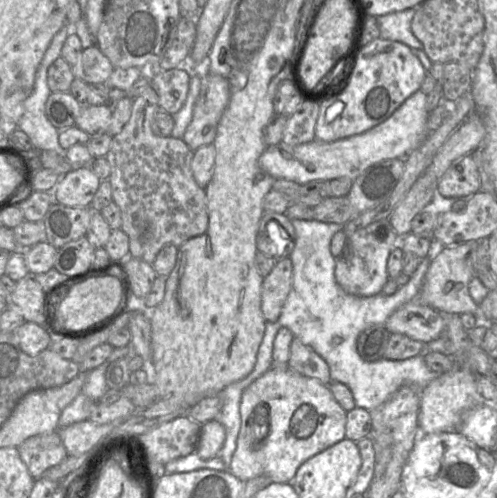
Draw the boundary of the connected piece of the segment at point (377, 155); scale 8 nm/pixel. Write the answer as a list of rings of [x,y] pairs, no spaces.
[[[418,90],[396,109],[393,114],[370,130],[333,142],[314,139],[311,142],[288,145],[283,142],[268,146],[259,158],[260,167],[274,179],[287,179],[300,185],[310,181],[330,181],[347,177],[355,180],[371,165],[393,158],[405,158],[428,137],[426,108],[427,95]]]

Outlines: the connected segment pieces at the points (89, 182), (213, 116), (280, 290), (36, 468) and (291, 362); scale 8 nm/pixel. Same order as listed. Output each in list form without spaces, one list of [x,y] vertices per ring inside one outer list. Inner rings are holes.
[[[75,166],[58,181],[53,190],[54,202],[69,207],[90,207],[101,181],[90,166]]]
[[[211,73],[202,76],[192,121],[183,136],[184,142],[192,151],[213,144],[219,121],[229,103],[230,93],[230,83],[225,77]]]
[[[289,257],[275,262],[262,283],[262,313],[267,322],[279,319],[292,285],[293,266]]]
[[[58,432],[29,437],[18,446],[18,450],[34,479],[42,477],[44,472],[68,456]]]
[[[294,337],[290,344],[290,355],[287,365],[291,370],[314,378],[325,385],[330,385],[330,370],[326,361],[313,348],[303,344]]]

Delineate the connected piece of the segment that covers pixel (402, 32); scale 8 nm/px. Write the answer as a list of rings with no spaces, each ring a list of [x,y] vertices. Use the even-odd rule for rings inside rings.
[[[409,8],[378,16],[377,24],[380,37],[401,42],[412,49],[424,50],[424,45],[411,30],[411,23],[415,12],[416,8]]]

